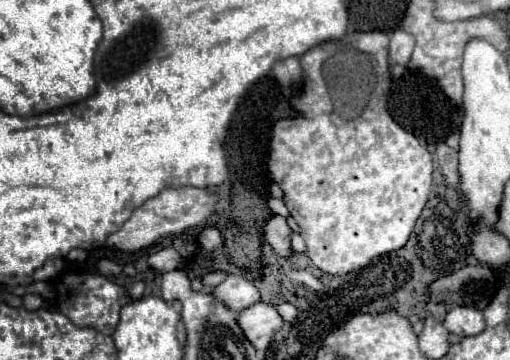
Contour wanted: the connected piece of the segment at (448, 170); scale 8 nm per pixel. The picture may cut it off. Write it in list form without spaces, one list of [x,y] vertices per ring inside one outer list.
[[[447,144],[437,146],[437,162],[441,166],[441,172],[445,176],[445,184],[457,188],[459,186],[459,174],[457,174],[457,150],[449,148]]]

